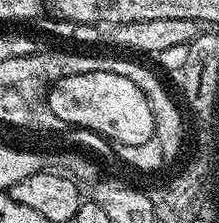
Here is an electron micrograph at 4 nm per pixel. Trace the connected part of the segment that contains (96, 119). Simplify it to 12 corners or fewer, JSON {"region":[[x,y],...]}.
{"region":[[113,72],[65,78],[53,116],[112,143],[155,138],[154,109]]}

